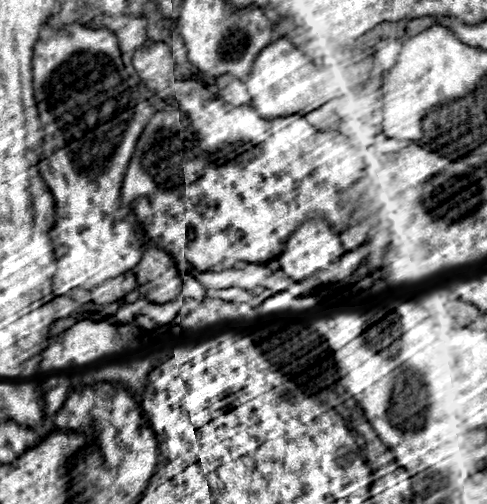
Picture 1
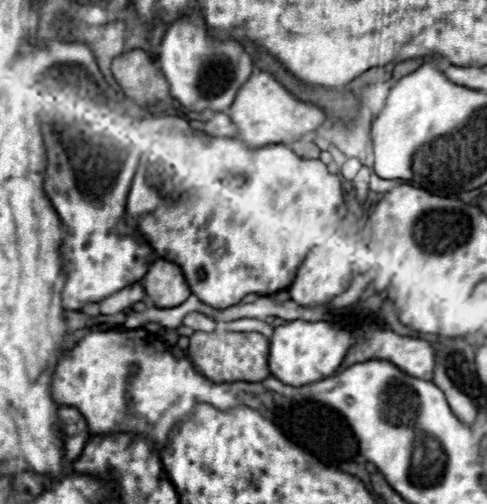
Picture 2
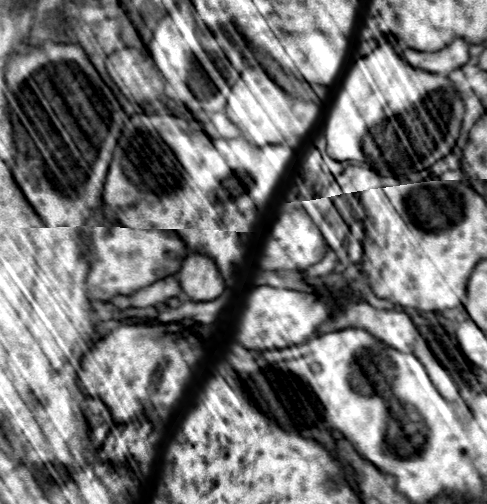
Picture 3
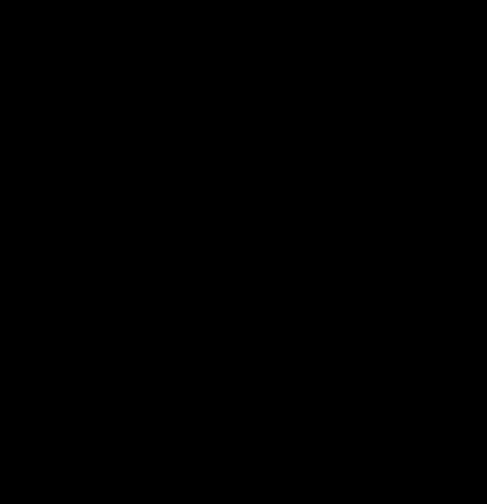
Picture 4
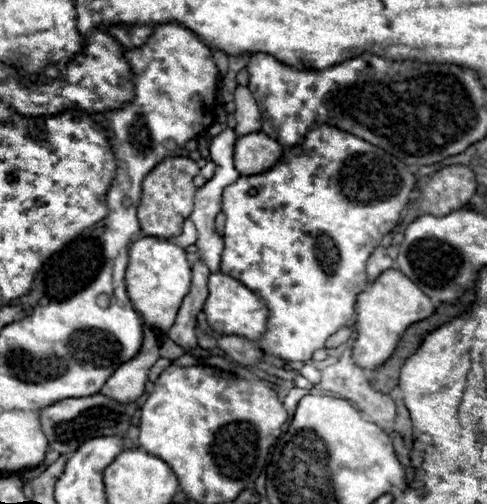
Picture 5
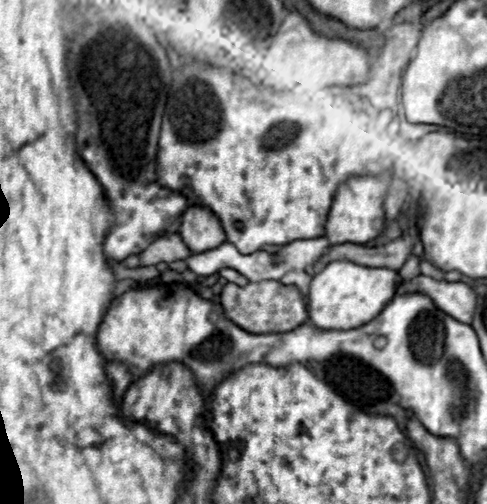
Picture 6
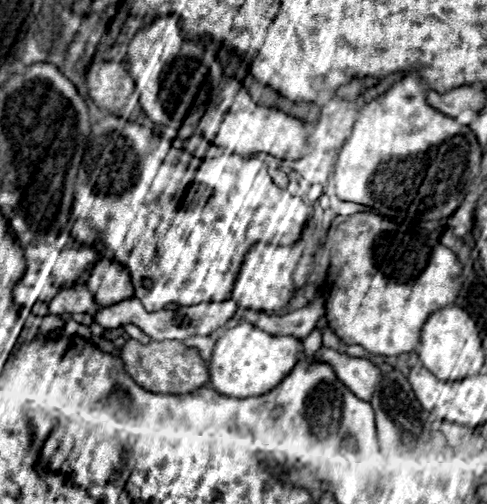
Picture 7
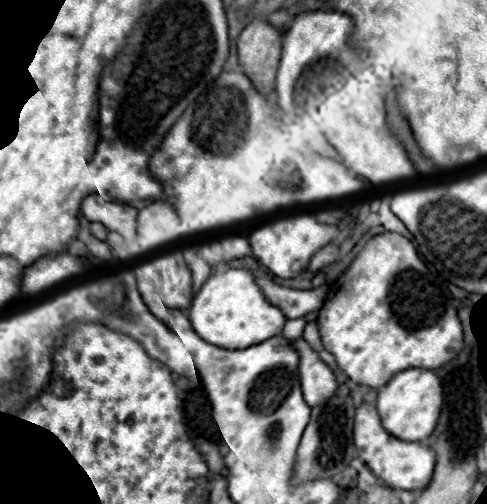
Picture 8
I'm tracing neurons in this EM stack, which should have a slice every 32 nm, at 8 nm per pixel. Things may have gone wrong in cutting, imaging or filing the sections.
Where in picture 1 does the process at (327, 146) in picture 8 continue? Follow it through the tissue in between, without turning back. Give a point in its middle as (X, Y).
(236, 94)

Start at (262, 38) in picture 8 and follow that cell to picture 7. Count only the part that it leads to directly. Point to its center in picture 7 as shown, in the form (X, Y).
(110, 84)

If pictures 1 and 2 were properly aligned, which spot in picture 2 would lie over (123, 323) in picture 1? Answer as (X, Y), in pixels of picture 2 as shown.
(130, 330)

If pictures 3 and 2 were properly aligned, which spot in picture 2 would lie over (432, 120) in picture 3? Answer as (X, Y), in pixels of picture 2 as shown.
(480, 138)

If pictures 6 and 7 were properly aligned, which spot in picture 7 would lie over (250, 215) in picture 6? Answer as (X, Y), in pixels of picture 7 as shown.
(158, 273)

